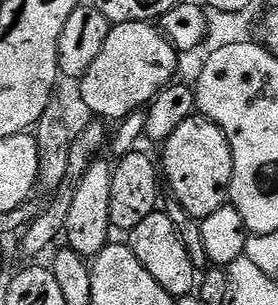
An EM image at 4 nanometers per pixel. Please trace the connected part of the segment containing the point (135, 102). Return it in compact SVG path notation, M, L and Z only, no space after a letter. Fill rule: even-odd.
M150 22L115 24L96 62L80 77L87 113L95 112L103 121L121 122L134 112L145 109L175 79L180 53L171 46L161 27Z

